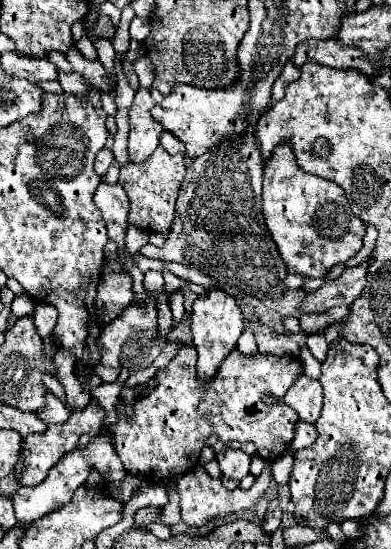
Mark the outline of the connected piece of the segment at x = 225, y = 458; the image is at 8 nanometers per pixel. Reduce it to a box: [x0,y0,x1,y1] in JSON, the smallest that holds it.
[215,449,251,481]

